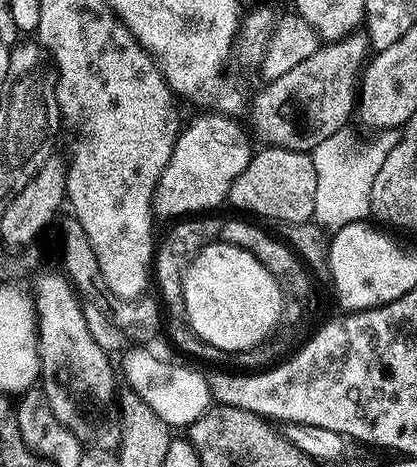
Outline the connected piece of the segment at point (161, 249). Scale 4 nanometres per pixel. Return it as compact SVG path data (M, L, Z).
M181 217L165 236L160 236L153 252L152 278L155 280L155 291L159 296L160 306L163 308L163 327L169 330L169 339L181 351L202 359L205 363L217 363L213 365L225 365L231 359L230 352L223 349L215 349L215 345L207 345L195 332L189 328L187 309L183 301L183 281L185 280L185 268L189 266L196 255L199 254L208 243L214 242L221 234L222 220L209 219L213 217Z

